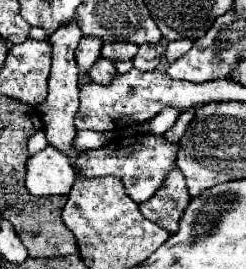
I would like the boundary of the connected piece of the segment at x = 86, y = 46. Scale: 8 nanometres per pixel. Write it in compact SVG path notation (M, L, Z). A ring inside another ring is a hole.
M83 37L79 41L79 47L75 49L75 61L81 73L87 73L91 65L101 57L101 45L103 41L99 41L97 37Z

